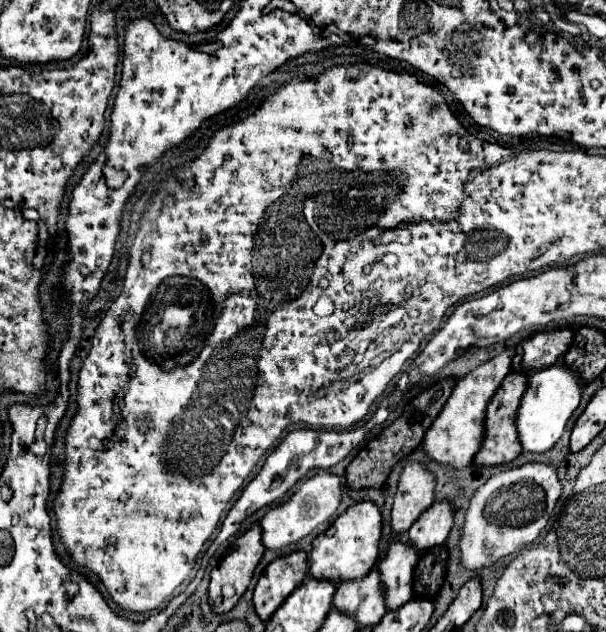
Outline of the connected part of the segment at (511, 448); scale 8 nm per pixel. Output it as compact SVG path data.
M509 372L505 380L501 382L501 388L495 392L489 408L487 408L487 420L485 420L485 442L481 450L475 456L475 464L483 466L493 466L493 464L505 464L515 460L521 454L521 444L519 444L519 434L515 428L515 416L521 404L521 396L525 394L529 376L525 372Z

